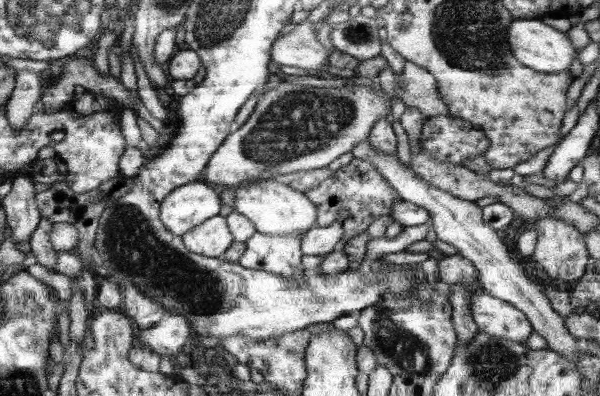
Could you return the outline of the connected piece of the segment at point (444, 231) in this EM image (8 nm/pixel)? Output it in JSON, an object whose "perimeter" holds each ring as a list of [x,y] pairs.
{"perimeter":[[[368,138],[358,142],[351,152],[354,158],[371,163],[401,199],[427,209],[437,238],[455,246],[459,255],[469,259],[475,265],[482,290],[491,296],[499,297],[499,300],[506,301],[525,313],[535,332],[548,342],[548,348],[571,359],[576,366],[578,340],[568,334],[563,316],[553,310],[542,287],[527,278],[523,265],[511,259],[503,232],[498,232],[492,226],[485,224],[482,208],[476,202],[458,199],[433,186],[430,182],[420,179],[413,170],[410,170],[409,164],[399,162],[395,154],[383,154],[383,151],[376,151]]]}

